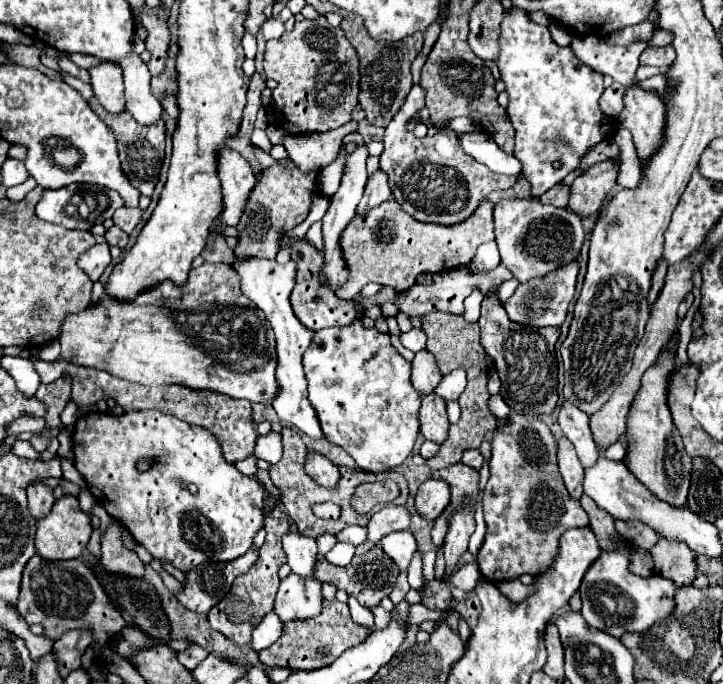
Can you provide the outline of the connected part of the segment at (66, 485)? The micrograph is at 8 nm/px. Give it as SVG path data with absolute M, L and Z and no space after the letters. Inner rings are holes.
M61 478L59 486L53 490L53 494L55 494L55 498L57 498L57 496L65 496L65 494L73 494L73 496L77 496L77 494L79 494L79 486L73 484L73 482L67 482L65 478Z

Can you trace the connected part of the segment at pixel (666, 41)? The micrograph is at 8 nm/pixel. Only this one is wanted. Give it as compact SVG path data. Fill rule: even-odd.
M656 30L648 42L648 46L663 47L671 44L673 36L671 32Z

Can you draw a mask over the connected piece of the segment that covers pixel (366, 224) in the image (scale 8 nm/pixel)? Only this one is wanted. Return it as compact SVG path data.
M389 200L377 210L369 212L365 218L355 216L345 228L345 234L341 234L341 248L345 250L345 260L351 266L351 278L347 286L341 286L337 296L345 300L357 298L359 290L369 282L401 290L413 286L419 274L437 274L441 270L469 266L477 248L483 242L495 240L493 210L495 204L485 200L473 218L457 226L433 226L409 218L409 214L405 214L397 202Z

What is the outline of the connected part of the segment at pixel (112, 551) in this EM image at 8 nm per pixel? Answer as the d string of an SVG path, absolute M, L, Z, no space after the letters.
M113 522L107 528L107 534L101 540L101 550L103 550L103 568L109 574L117 576L133 576L141 578L145 574L145 566L139 560L139 556L131 550L127 550L119 538L119 524Z

